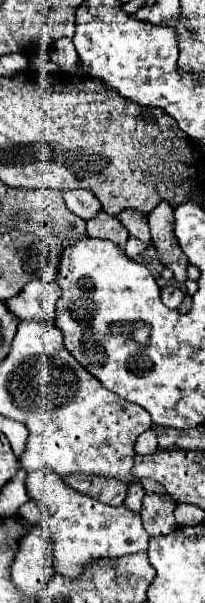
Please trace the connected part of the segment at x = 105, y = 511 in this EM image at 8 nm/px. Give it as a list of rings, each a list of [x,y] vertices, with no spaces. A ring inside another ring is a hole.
[[[43,468],[27,476],[29,496],[45,506],[45,520],[51,540],[53,540],[53,570],[63,576],[79,576],[89,562],[97,558],[119,558],[125,554],[145,552],[149,534],[141,524],[139,514],[129,512],[125,506],[107,506],[99,500],[85,496],[69,488],[61,476],[53,470]]]

